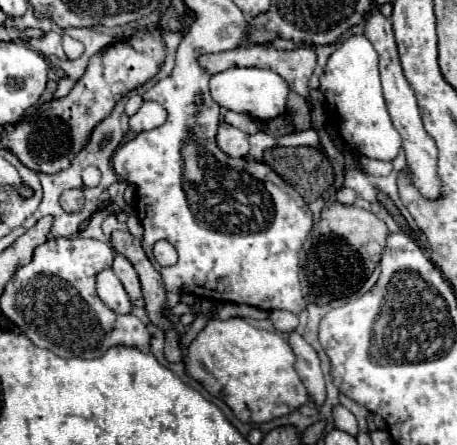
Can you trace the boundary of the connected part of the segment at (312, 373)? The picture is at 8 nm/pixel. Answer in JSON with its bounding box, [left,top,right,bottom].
[289,332,325,404]

